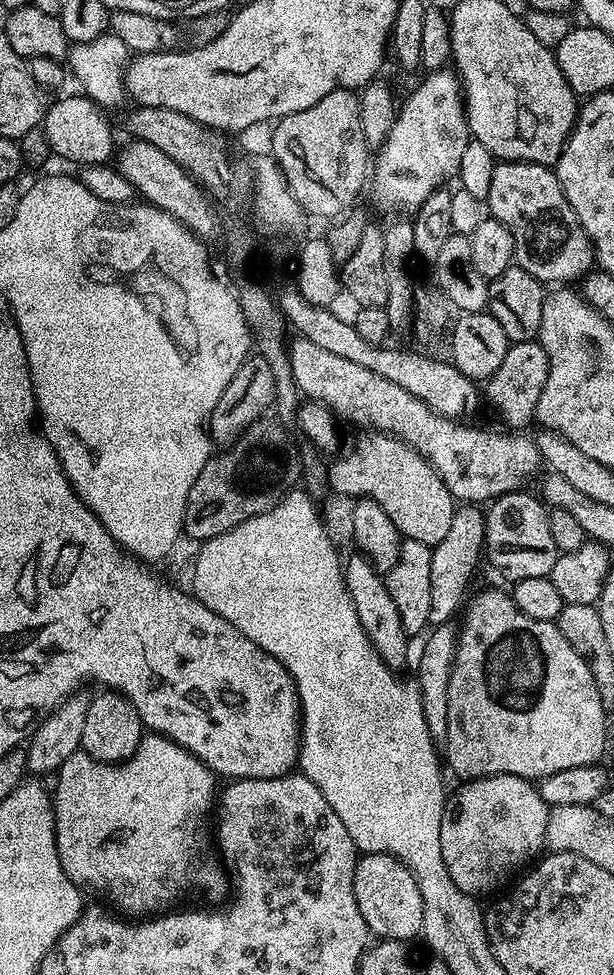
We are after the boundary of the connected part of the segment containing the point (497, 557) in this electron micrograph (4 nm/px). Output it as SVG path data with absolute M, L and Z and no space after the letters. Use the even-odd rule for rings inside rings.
M528 490L508 492L497 496L487 505L484 521L484 550L486 560L493 564L508 582L522 578L542 578L552 575L557 558L554 537L550 534L549 509L539 495L531 496Z

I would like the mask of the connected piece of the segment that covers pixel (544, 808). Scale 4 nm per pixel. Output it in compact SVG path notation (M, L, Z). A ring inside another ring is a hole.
M484 776L461 785L444 802L442 858L446 858L454 886L480 898L483 892L494 891L511 872L519 873L541 855L549 807L540 797L539 787L521 776Z

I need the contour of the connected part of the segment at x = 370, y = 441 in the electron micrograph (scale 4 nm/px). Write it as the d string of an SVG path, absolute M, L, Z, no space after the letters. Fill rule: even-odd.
M375 430L365 431L363 435L364 437L353 448L346 449L347 447L345 447L335 457L337 460L328 464L329 489L333 493L336 491L340 496L367 498L378 502L378 506L382 506L382 510L386 510L390 522L394 522L401 537L426 542L433 546L442 542L442 537L446 535L450 526L450 518L454 518L457 510L457 505L454 503L454 498L450 494L446 482L442 482L442 478L433 470L429 460L422 458L422 454L418 454L397 436L390 436Z

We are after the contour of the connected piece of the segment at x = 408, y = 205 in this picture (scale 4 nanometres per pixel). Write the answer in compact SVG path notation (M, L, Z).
M441 70L423 78L405 100L403 97L394 126L390 126L386 142L374 156L370 192L372 188L372 200L384 212L401 208L401 213L408 214L420 208L442 182L448 182L444 180L459 173L462 153L470 139L460 77L455 71Z

